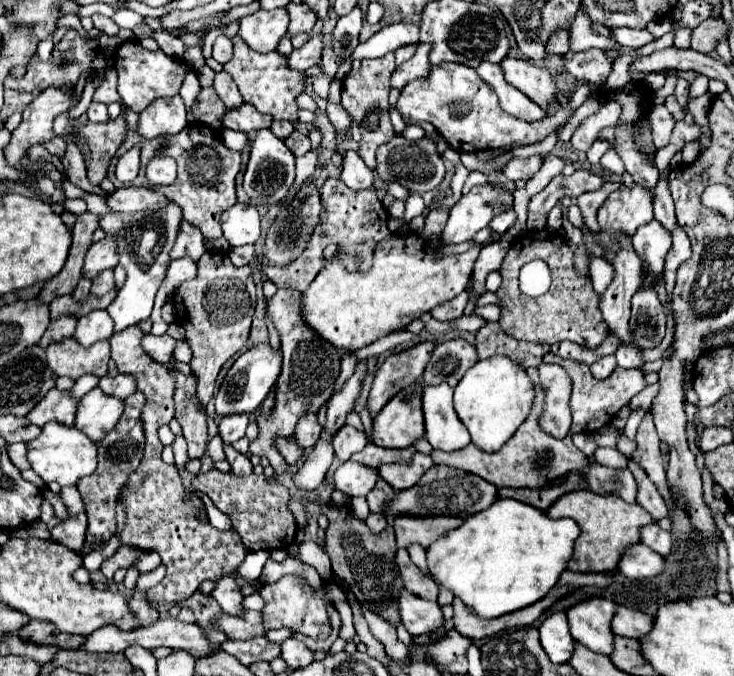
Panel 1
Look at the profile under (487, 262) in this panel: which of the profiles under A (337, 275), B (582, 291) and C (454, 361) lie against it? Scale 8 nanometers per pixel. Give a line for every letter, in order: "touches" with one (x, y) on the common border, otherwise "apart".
A: touches (475, 262)
B: touches (506, 253)
C: apart

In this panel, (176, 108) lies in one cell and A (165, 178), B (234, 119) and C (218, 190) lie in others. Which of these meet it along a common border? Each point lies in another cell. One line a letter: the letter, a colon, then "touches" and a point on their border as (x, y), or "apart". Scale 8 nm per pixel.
A: apart
B: apart
C: touches (156, 135)

